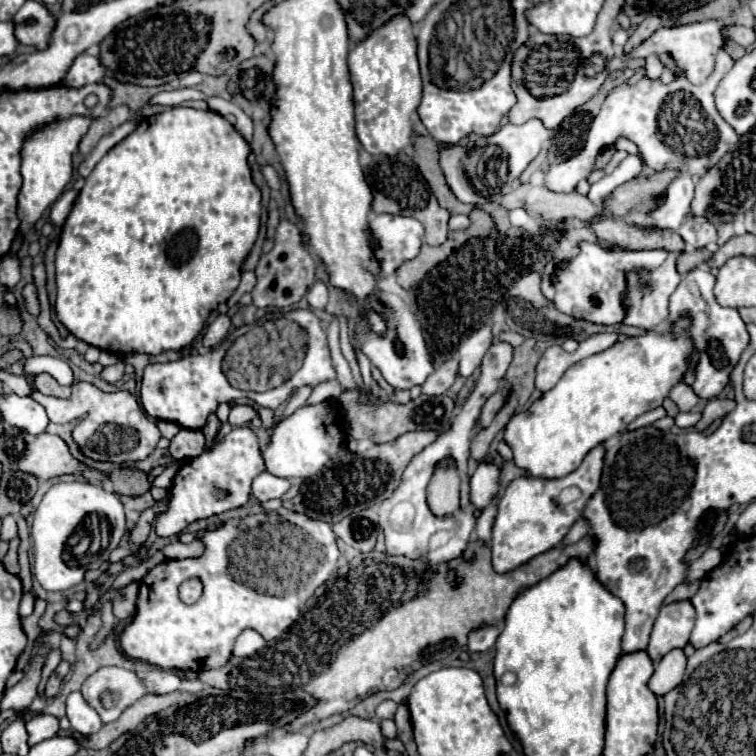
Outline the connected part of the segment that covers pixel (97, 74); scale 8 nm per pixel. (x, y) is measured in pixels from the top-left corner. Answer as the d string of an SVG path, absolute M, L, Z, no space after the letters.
M80 55L68 75L60 81L64 85L70 85L70 87L82 87L82 85L88 85L88 83L96 83L96 81L102 81L106 77L108 69L104 69L104 65L100 65L100 57L96 55Z

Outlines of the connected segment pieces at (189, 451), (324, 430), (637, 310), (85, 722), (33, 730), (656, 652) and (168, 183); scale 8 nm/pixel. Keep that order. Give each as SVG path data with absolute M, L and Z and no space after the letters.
M180 429L180 433L170 441L170 447L182 447L184 457L198 457L204 451L204 435L202 431Z
M330 401L296 409L288 419L280 421L272 431L270 443L262 453L266 471L276 477L297 480L300 483L318 475L326 465L326 461L342 447L340 423L342 421L338 419L338 409Z
M668 253L668 259L664 265L652 273L630 273L628 275L628 313L624 319L624 325L634 325L642 329L654 329L662 327L668 319L668 297L676 291L676 285L680 283L680 275L676 271L676 253Z
M80 691L68 695L66 713L68 713L72 729L76 729L82 735L92 735L92 733L96 733L100 729L100 725L104 725L100 721L100 715L84 701Z
M40 715L40 717L28 719L26 729L28 729L28 745L32 747L40 741L56 737L60 731L60 725L58 725L58 717L54 715Z
M690 601L664 605L654 623L650 645L646 649L652 663L656 665L672 649L684 649L688 645L692 625L694 625L694 607Z
M170 107L154 117L142 119L142 123L132 135L128 135L116 147L112 147L86 179L86 185L80 191L78 199L74 201L74 207L62 227L62 237L56 251L56 285L58 285L56 315L64 323L64 327L74 337L112 353L156 355L160 351L168 351L168 349L178 351L190 345L194 337L202 331L210 311L216 309L218 303L226 303L236 291L240 283L240 267L258 237L262 193L252 181L248 155L250 155L248 141L222 115L210 109L200 111L192 107Z

